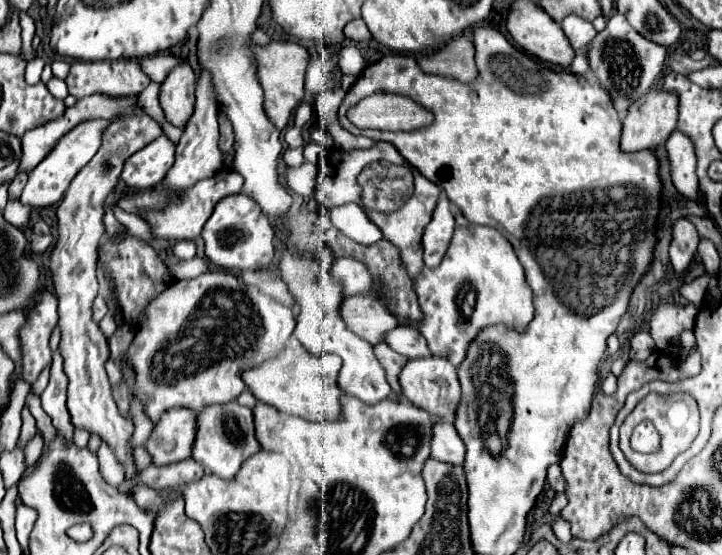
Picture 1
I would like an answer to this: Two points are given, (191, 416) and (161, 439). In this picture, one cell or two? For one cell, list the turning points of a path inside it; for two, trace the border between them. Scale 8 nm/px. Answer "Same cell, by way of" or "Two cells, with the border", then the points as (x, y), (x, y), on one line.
Same cell, by way of (175, 422)

